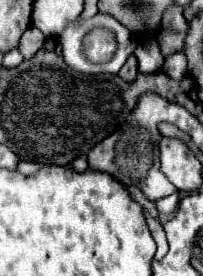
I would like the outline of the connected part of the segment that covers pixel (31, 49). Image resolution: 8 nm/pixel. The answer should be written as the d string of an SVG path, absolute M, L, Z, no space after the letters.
M29 26L21 38L19 52L23 54L25 60L31 60L37 54L37 50L43 46L43 42L45 42L45 36L35 26Z

